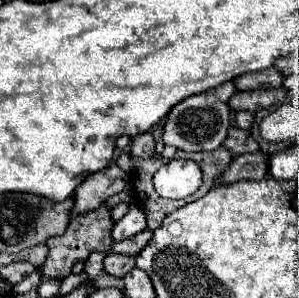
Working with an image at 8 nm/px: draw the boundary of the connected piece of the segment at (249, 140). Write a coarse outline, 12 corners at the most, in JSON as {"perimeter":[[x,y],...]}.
{"perimeter":[[231,127],[223,141],[235,155],[259,151],[249,131]]}

